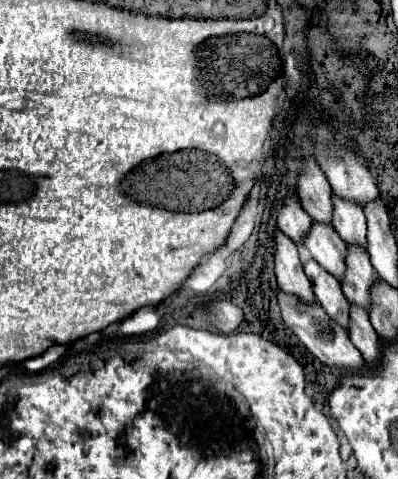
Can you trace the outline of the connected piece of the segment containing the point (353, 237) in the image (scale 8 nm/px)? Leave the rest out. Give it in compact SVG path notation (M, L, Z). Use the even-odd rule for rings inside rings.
M332 194L332 226L346 244L366 246L366 216L358 204Z

